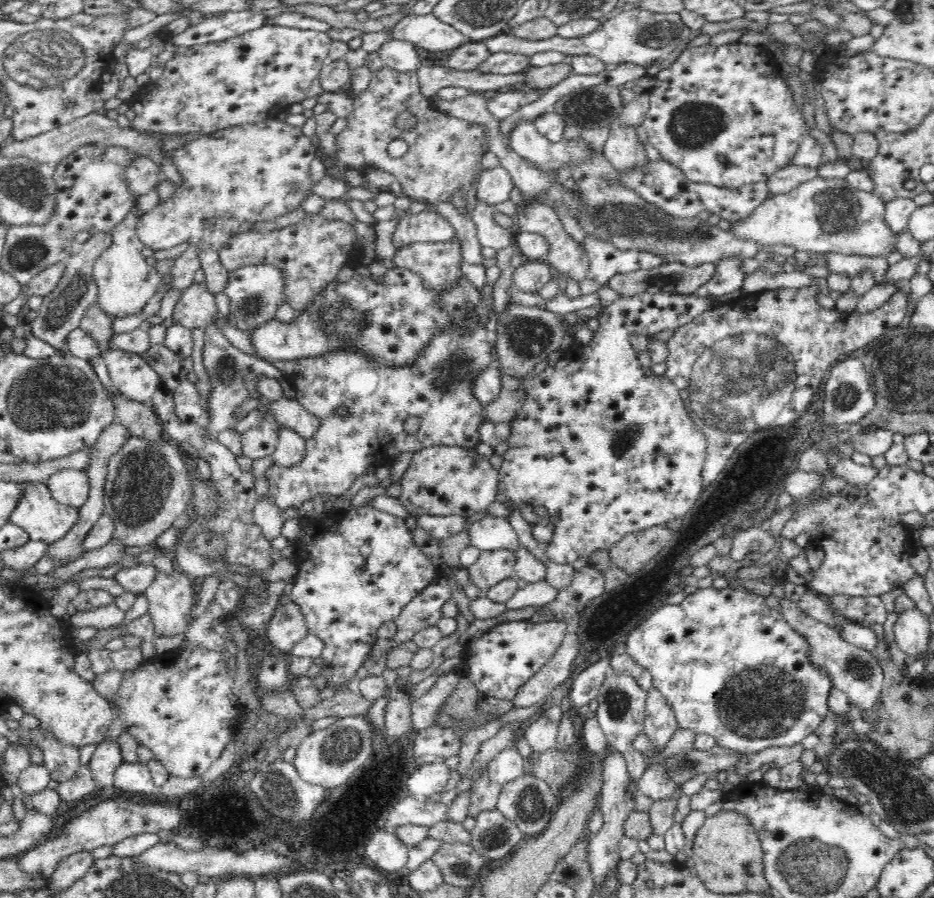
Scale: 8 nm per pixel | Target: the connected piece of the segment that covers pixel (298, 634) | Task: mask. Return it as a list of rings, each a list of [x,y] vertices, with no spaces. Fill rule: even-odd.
[[[294,601],[280,605],[268,623],[266,640],[272,649],[289,655],[293,646],[308,634],[308,625],[302,616],[300,606]]]

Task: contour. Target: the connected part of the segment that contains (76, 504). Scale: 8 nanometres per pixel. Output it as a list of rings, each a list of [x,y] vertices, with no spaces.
[[[62,469],[51,474],[46,483],[60,504],[79,510],[88,500],[90,481],[86,470]]]

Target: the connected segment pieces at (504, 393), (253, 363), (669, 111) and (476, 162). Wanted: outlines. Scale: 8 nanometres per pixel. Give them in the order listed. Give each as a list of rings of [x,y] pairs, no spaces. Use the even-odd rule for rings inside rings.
[[[501,368],[499,370],[505,382],[499,395],[492,402],[484,405],[483,417],[490,422],[510,423],[524,404],[526,396],[519,382],[510,381],[510,376]]]
[[[212,322],[208,328],[204,329],[203,364],[208,377],[210,377],[212,387],[210,387],[208,395],[207,414],[203,418],[203,425],[208,431],[209,437],[212,440],[217,440],[218,434],[222,430],[234,428],[236,422],[241,419],[236,417],[234,412],[242,402],[250,400],[258,392],[258,384],[261,377],[278,379],[284,377],[284,374],[275,365],[238,350],[222,334],[215,322]]]
[[[735,41],[721,46],[708,43],[688,47],[669,68],[654,77],[655,86],[648,90],[649,110],[642,124],[648,135],[647,142],[692,182],[720,188],[766,182],[774,172],[793,164],[792,158],[808,136],[809,126],[798,111],[792,90],[758,45]]]
[[[382,67],[372,74],[372,80],[360,96],[354,96],[354,112],[346,118],[348,124],[342,134],[336,136],[339,152],[332,156],[336,166],[346,166],[349,169],[360,170],[364,166],[376,167],[392,174],[401,184],[402,194],[412,200],[420,200],[434,205],[437,202],[450,202],[454,192],[461,192],[463,196],[472,188],[476,174],[482,169],[482,156],[487,152],[482,148],[485,142],[486,129],[477,124],[470,124],[465,120],[454,118],[446,114],[439,114],[429,105],[429,100],[421,93],[419,78],[415,72],[400,72],[390,67]],[[400,112],[411,112],[415,116],[415,125],[410,129],[400,129],[396,125],[396,118]],[[396,138],[402,138],[408,144],[407,153],[393,158],[388,155],[388,144]]]

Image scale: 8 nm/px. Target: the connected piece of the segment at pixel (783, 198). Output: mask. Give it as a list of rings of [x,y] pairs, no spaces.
[[[820,176],[803,182],[789,193],[773,194],[757,206],[746,218],[732,222],[734,237],[752,241],[768,249],[774,245],[793,246],[804,253],[841,253],[878,258],[886,257],[897,246],[896,232],[886,225],[885,202],[874,193],[854,188],[846,179]]]

